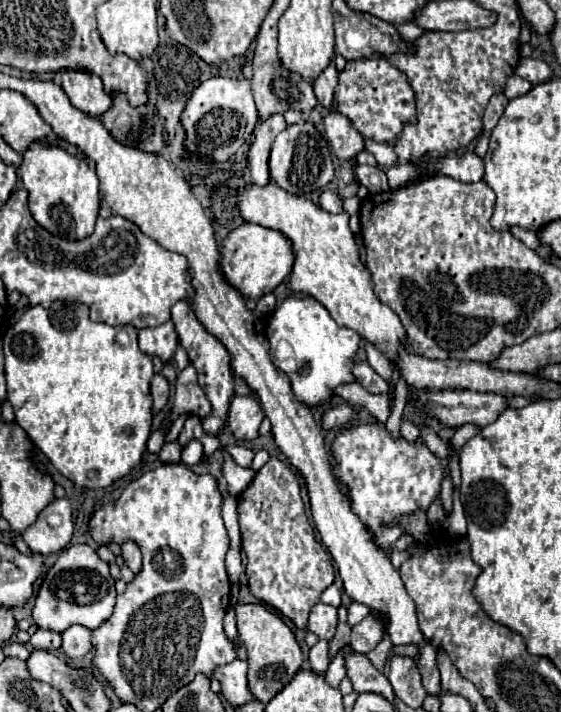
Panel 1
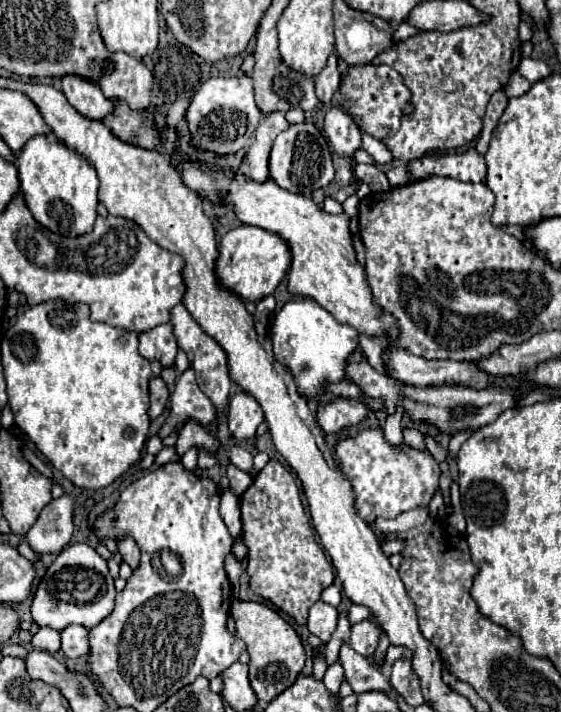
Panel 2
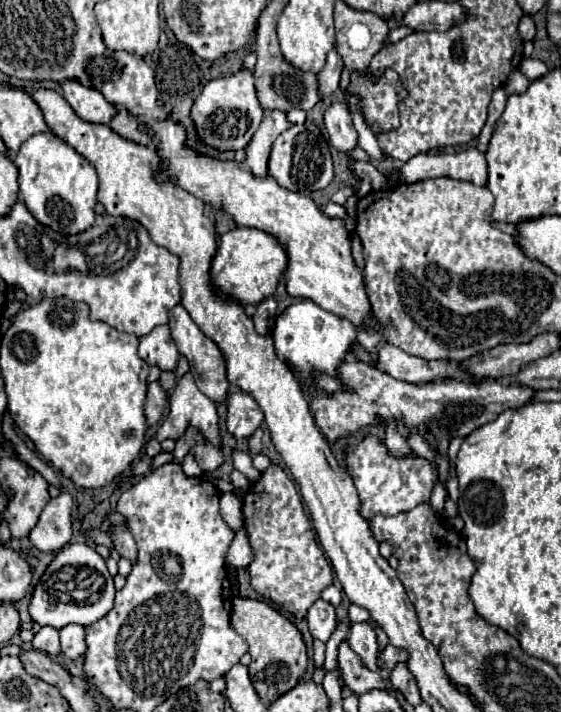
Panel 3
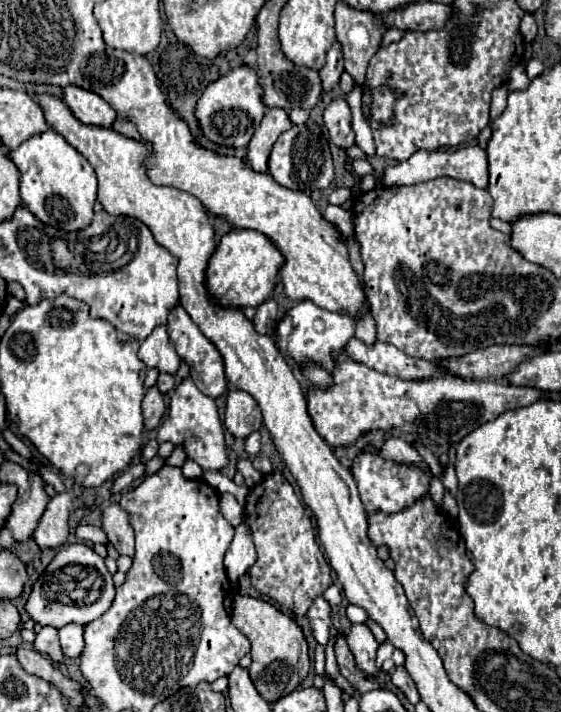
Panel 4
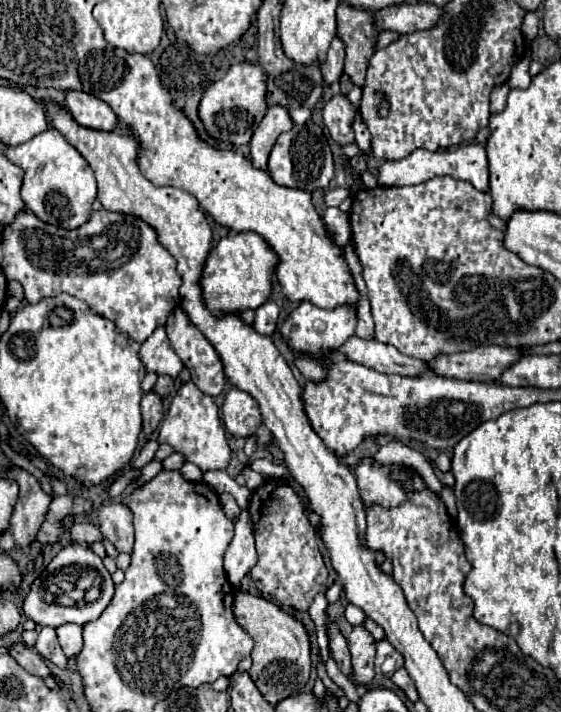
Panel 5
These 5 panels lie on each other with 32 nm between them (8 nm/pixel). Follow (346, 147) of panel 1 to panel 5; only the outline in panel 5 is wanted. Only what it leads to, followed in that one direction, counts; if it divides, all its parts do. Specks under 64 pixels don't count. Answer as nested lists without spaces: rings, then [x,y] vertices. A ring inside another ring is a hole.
[[[336,94],[326,102],[324,124],[328,126],[330,136],[338,144],[354,142],[354,128],[352,128],[354,116],[356,116],[356,106],[344,94]]]

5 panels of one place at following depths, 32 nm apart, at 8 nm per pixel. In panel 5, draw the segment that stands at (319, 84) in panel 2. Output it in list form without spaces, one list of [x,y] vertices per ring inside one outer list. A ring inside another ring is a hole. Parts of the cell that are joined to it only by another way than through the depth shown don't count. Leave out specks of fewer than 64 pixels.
[[[336,34],[334,40],[332,40],[332,44],[330,44],[328,58],[322,64],[322,74],[324,74],[326,84],[332,84],[334,80],[338,80],[340,74],[342,74],[342,70],[344,70],[344,42]]]

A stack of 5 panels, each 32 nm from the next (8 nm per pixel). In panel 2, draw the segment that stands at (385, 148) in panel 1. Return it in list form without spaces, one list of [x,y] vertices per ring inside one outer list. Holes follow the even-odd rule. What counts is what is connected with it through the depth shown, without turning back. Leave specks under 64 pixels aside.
[[[360,128],[360,134],[362,134],[362,148],[376,160],[376,164],[386,164],[392,160],[392,154],[390,150],[380,142],[376,140],[374,136],[370,136],[366,130]]]

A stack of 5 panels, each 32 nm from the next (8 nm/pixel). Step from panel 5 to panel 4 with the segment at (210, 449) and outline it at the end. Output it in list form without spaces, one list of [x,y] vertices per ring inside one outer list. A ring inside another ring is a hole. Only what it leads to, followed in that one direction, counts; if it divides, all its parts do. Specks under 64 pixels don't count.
[[[186,378],[180,382],[176,392],[172,394],[168,416],[158,428],[158,442],[172,442],[174,446],[182,446],[186,450],[186,456],[194,460],[204,472],[206,470],[222,470],[228,464],[228,448],[224,440],[224,428],[218,416],[216,402],[202,394],[192,378]]]

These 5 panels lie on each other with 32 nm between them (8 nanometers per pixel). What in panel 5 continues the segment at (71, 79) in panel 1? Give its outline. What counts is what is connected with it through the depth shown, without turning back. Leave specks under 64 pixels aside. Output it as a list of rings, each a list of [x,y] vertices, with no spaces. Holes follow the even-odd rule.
[[[66,92],[66,106],[80,126],[104,132],[114,132],[118,128],[118,118],[112,108],[94,96],[84,92]]]

